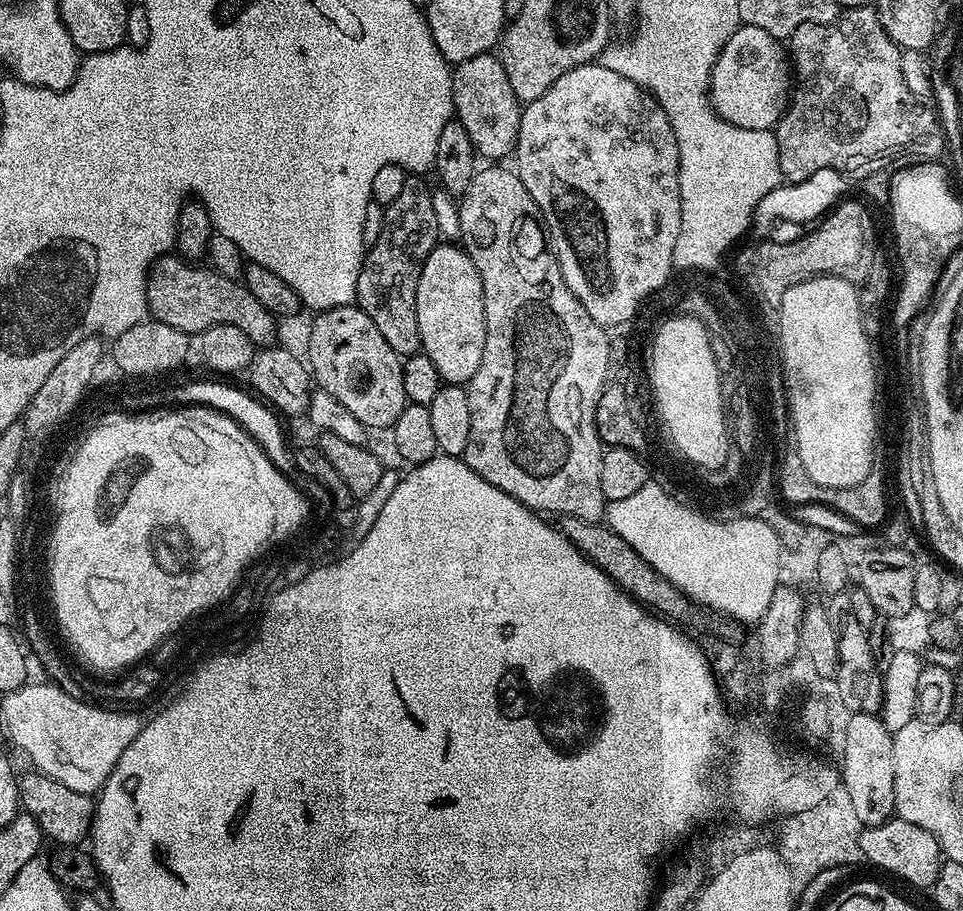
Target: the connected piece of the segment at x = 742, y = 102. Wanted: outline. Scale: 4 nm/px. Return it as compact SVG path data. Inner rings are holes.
M741 24L716 59L716 64L712 68L708 95L712 97L713 110L726 122L742 126L742 130L772 130L784 117L793 84L794 73L790 67L790 56L785 45L770 34L766 34L766 30L758 30L758 26Z

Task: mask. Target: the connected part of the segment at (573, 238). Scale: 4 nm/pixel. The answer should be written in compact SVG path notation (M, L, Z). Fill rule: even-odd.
M603 62L583 64L574 70L566 70L562 78L546 90L538 98L527 101L523 105L518 126L518 138L516 139L516 151L514 153L514 171L520 177L522 186L530 190L530 198L540 211L540 218L544 221L547 239L554 253L554 259L562 270L562 278L578 302L586 306L586 314L596 324L600 324L605 330L610 330L617 320L624 320L632 315L632 309L644 296L648 289L661 291L663 284L667 282L668 275L674 272L672 259L674 258L674 242L678 242L678 230L682 230L682 198L678 186L678 170L680 159L678 158L678 142L674 138L674 126L670 126L670 118L666 118L666 110L652 96L651 92L638 87L633 80L618 74L607 68Z

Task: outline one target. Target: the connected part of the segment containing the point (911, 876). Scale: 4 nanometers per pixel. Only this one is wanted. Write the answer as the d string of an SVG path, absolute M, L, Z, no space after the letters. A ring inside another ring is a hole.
M899 818L865 827L860 833L860 855L874 867L892 876L901 876L906 883L925 890L935 885L942 863L942 853L934 834Z

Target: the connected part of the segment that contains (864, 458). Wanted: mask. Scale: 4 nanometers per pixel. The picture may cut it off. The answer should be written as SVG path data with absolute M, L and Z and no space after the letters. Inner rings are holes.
M815 276L806 282L798 282L798 286L790 286L790 290L786 290L778 305L778 347L786 385L786 401L790 409L790 428L798 438L800 451L804 452L806 474L813 476L814 482L824 481L832 488L838 484L856 484L860 476L868 472L868 448L872 448L872 364L868 364L868 356L874 350L874 344L869 339L865 325L866 316L859 306L856 288L849 280L837 276Z

